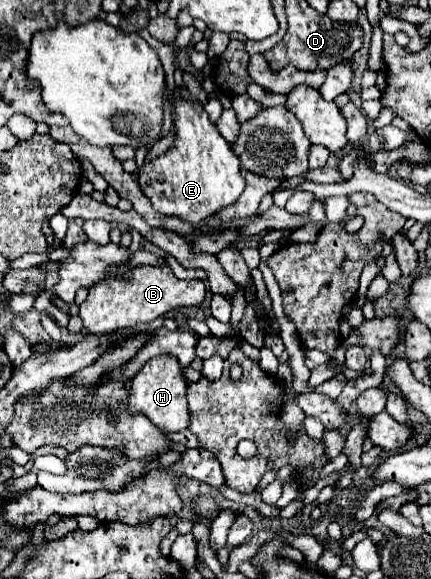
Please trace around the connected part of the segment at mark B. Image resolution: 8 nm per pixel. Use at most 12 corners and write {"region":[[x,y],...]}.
{"region":[[136,266],[88,288],[90,334],[142,328],[198,306],[202,280]]}

